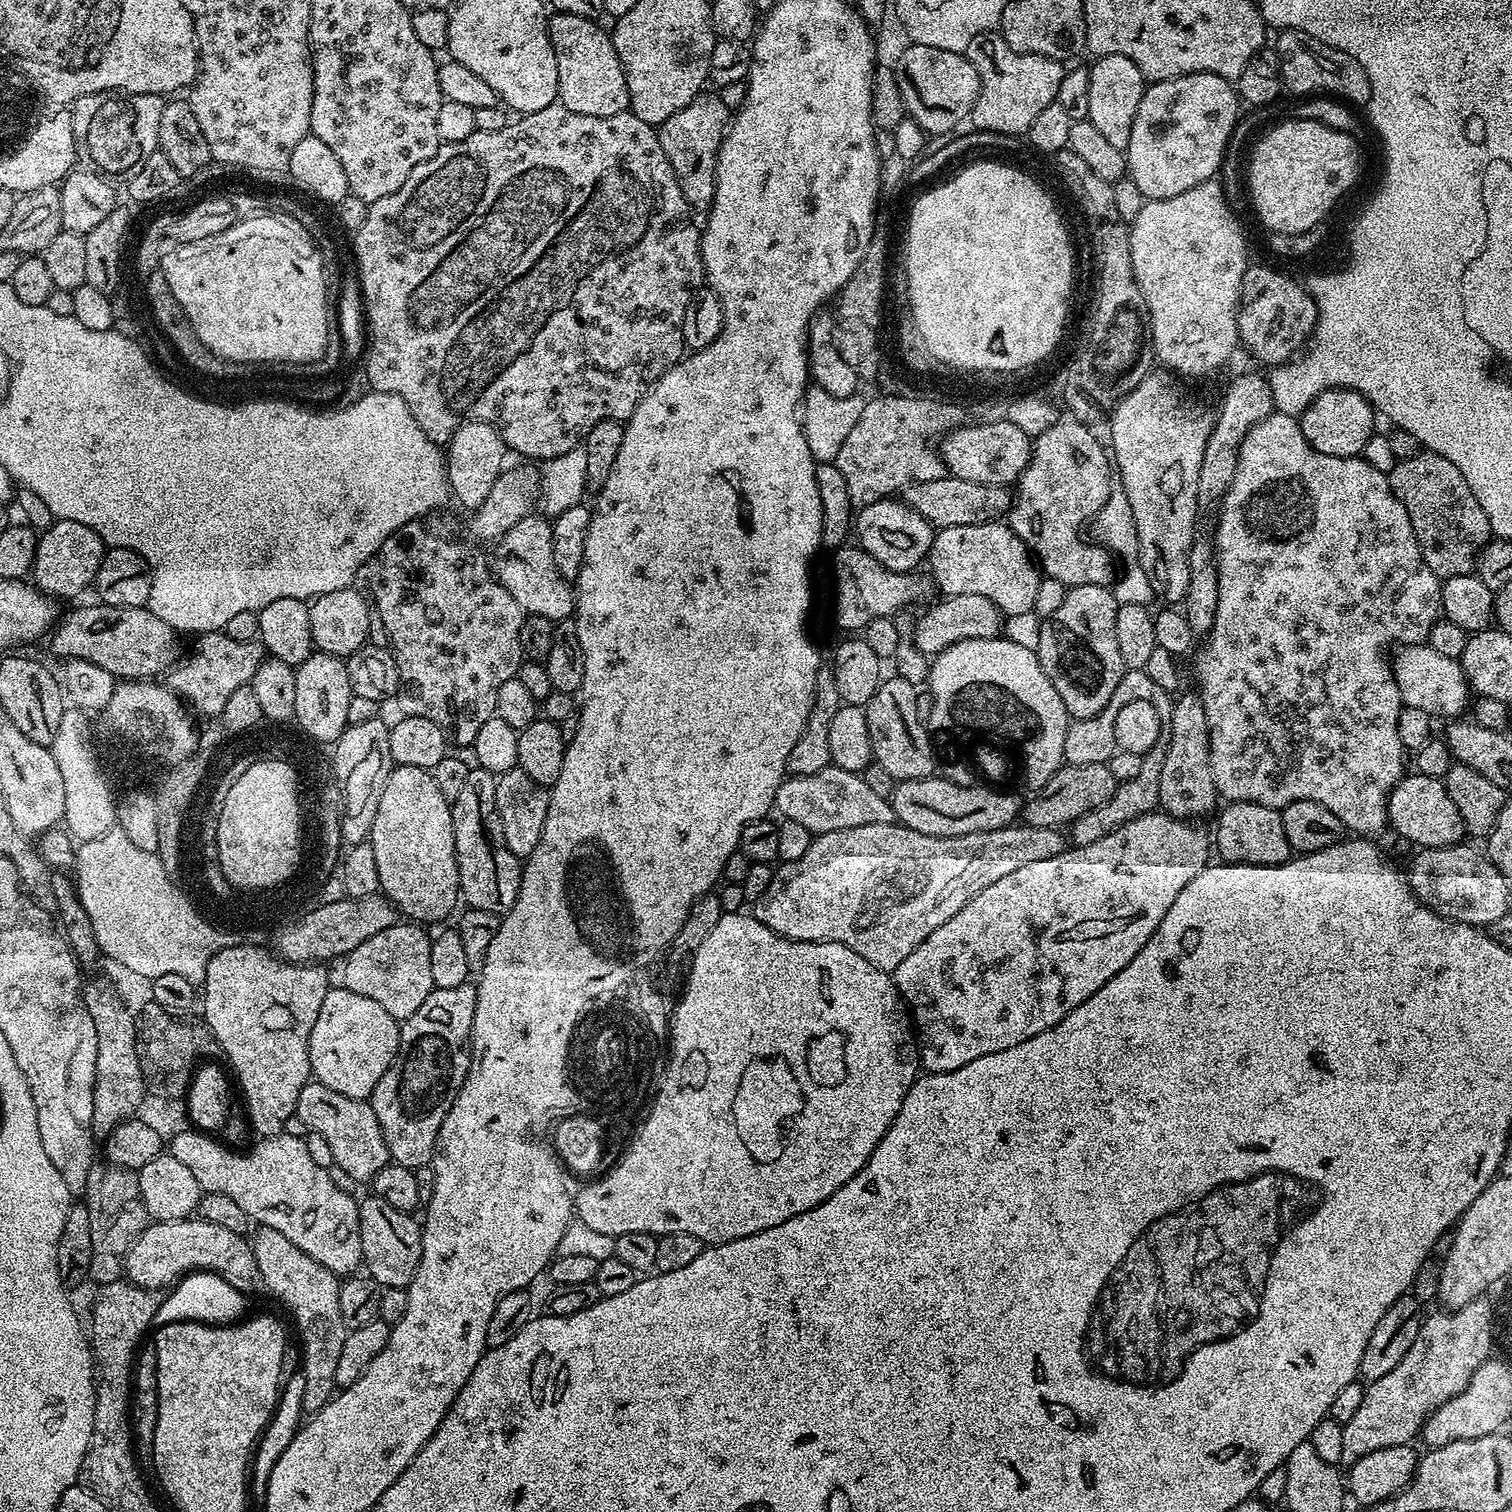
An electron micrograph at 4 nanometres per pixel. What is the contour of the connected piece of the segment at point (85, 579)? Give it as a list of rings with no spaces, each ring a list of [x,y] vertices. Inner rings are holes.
[[[55,519],[53,524],[39,533],[30,580],[45,596],[76,596],[93,587],[98,566],[102,562],[106,545],[97,532],[82,522]]]

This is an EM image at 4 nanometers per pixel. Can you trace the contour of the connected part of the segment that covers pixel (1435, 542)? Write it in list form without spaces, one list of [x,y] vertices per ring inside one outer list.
[[[1421,450],[1414,458],[1397,460],[1391,465],[1392,472],[1387,473],[1392,493],[1406,506],[1406,514],[1410,514],[1410,526],[1414,526],[1414,534],[1418,538],[1418,546],[1422,550],[1422,558],[1430,570],[1440,577],[1441,581],[1455,576],[1467,576],[1476,567],[1476,555],[1484,548],[1494,533],[1482,506],[1478,506],[1478,498],[1474,498],[1474,490],[1466,486],[1466,478],[1462,478],[1462,470],[1450,462],[1450,458],[1442,458],[1436,452]]]

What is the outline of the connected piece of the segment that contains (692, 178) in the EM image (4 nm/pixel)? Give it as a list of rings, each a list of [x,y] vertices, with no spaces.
[[[705,90],[699,96],[695,96],[682,110],[678,110],[678,114],[670,114],[666,122],[658,125],[662,150],[666,150],[666,158],[678,178],[678,186],[682,186],[682,194],[689,208],[693,210],[707,210],[712,206],[716,189],[716,155],[724,141],[724,133],[728,131],[729,123],[730,111],[722,104],[722,98],[717,96],[715,91]]]

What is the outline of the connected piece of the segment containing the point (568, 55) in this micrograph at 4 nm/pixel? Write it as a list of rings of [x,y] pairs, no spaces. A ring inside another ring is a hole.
[[[557,11],[548,17],[548,33],[558,62],[558,102],[574,114],[606,118],[629,111],[624,67],[611,35],[596,25],[595,19]]]

